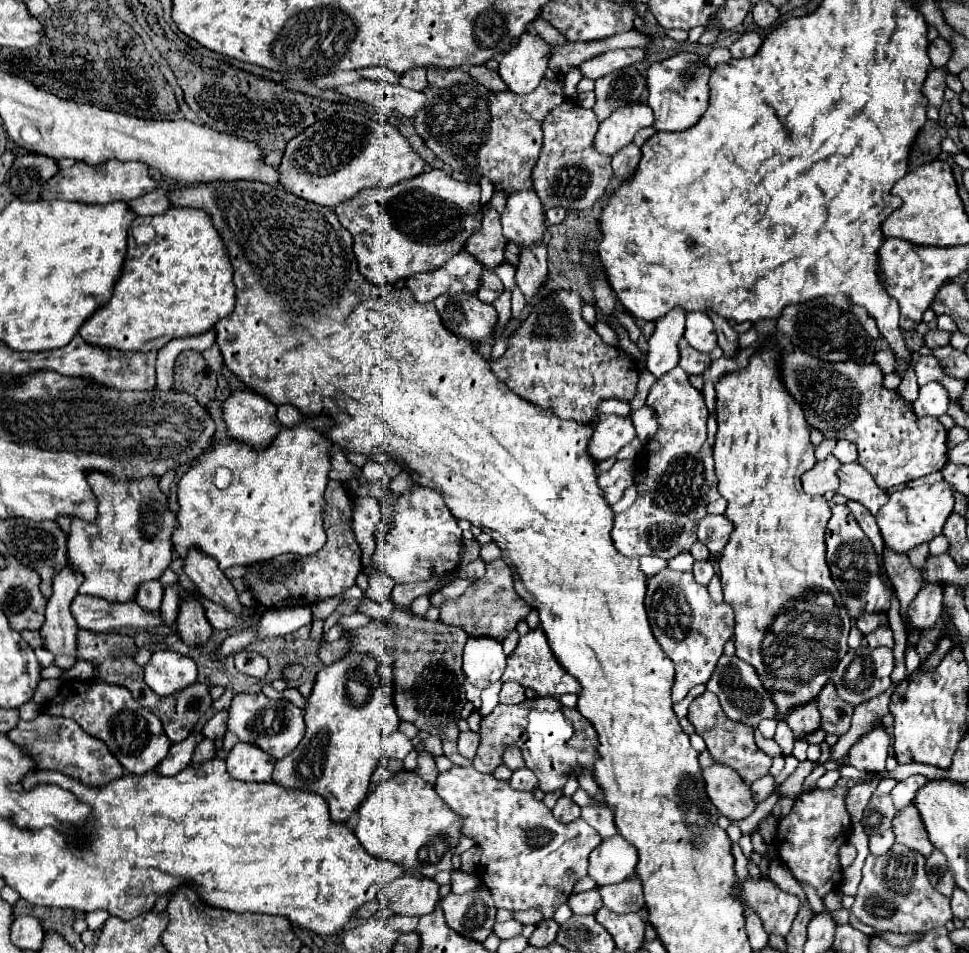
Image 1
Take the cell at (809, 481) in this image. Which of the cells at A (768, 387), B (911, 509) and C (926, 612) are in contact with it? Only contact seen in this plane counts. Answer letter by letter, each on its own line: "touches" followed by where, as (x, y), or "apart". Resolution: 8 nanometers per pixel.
A: touches (802, 484)
B: apart
C: apart

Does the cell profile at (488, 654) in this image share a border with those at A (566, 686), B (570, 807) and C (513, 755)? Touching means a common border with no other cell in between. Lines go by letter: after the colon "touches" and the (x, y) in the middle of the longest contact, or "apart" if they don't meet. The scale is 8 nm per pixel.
A: touches (505, 666)
B: apart
C: apart

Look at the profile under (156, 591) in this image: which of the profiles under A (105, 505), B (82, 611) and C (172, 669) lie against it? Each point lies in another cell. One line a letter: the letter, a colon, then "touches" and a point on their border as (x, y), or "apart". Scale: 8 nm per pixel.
A: touches (141, 585)
B: touches (144, 608)
C: apart

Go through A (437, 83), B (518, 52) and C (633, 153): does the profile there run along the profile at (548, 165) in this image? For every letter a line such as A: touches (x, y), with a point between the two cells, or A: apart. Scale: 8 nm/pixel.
A: touches (542, 143)
B: apart
C: touches (611, 166)

